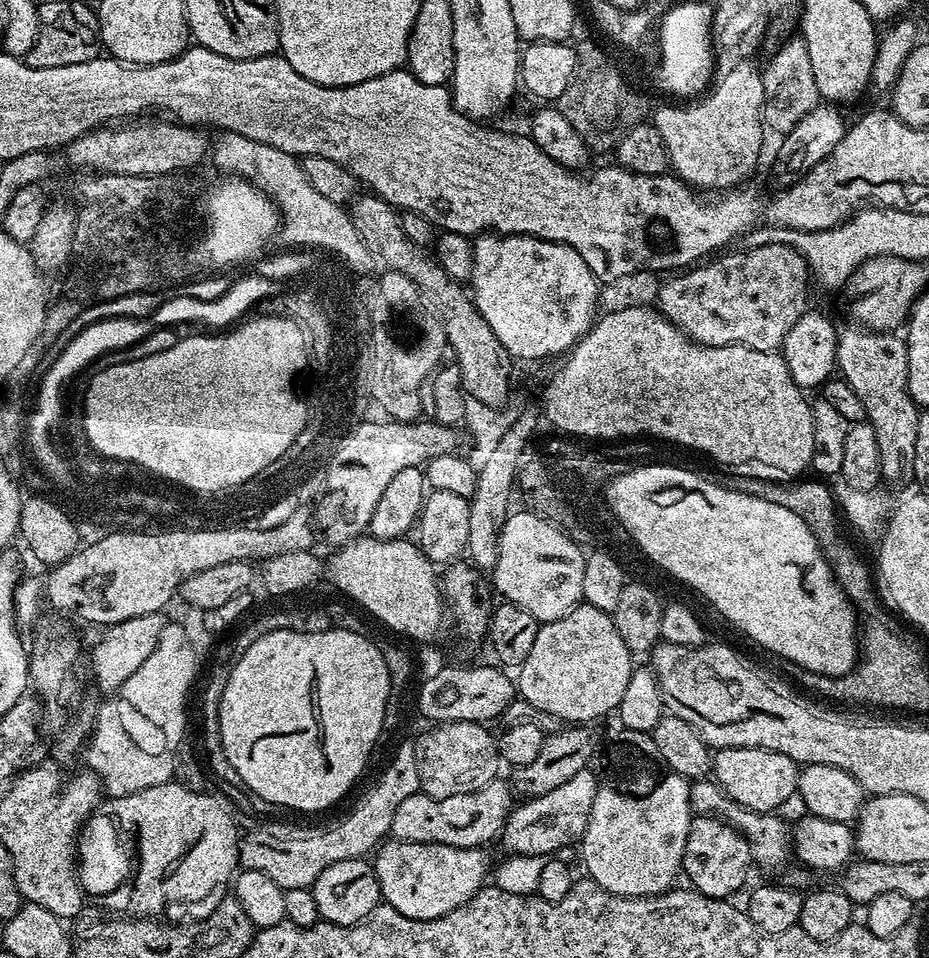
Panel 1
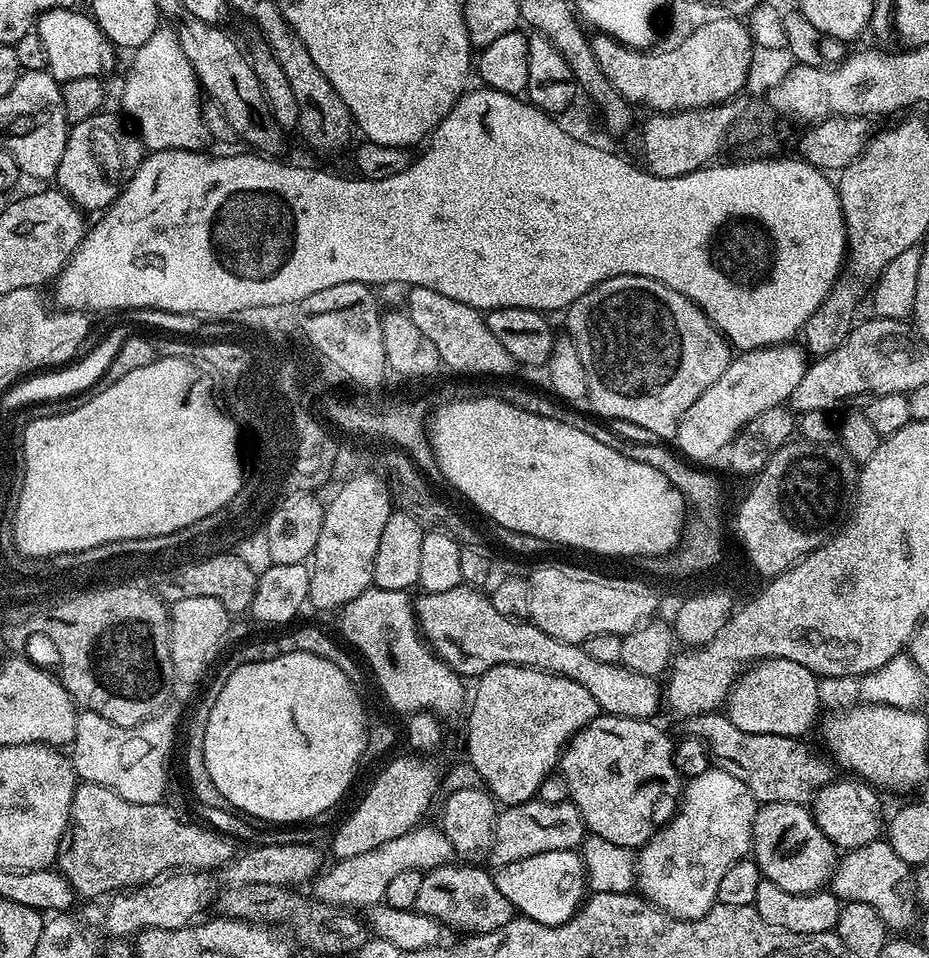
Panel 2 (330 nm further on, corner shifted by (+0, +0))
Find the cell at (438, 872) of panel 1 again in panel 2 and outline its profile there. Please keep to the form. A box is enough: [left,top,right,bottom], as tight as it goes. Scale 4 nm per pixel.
[495,851,586,928]

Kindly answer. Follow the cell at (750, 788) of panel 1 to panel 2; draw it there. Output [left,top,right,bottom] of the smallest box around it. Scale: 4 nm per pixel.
[811,778,886,850]

